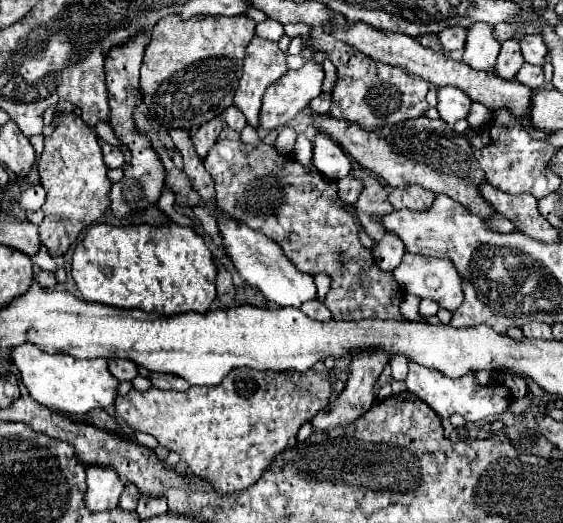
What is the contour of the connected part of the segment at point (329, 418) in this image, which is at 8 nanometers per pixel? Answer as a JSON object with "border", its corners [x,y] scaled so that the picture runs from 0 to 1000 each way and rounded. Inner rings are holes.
{"border":[[[666,671],[666,675],[631,675],[623,683],[623,717],[620,717],[620,728],[613,736],[613,748],[599,759],[599,767],[584,771],[581,782],[567,786],[552,813],[556,813],[556,824],[577,824],[577,820],[591,820],[591,816],[613,816],[613,813],[623,813],[631,809],[648,786],[655,786],[666,771],[666,751],[663,751],[663,736],[670,728],[670,721],[677,717],[684,694],[691,690],[687,686],[691,679],[680,679],[680,671]]]}

